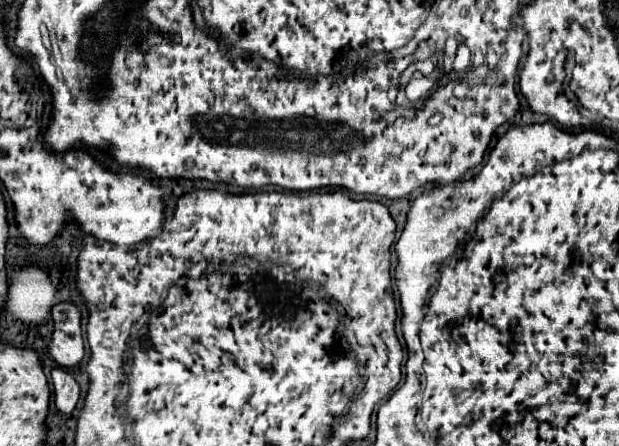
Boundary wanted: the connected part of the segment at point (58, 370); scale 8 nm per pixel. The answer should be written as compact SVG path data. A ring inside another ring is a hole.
M53 366L51 378L53 378L53 396L55 396L57 410L71 414L71 410L75 408L75 404L79 400L77 380L69 372L65 372L61 366Z

